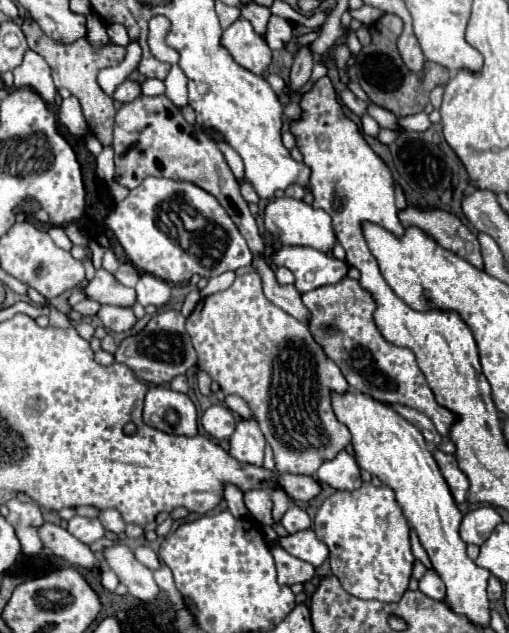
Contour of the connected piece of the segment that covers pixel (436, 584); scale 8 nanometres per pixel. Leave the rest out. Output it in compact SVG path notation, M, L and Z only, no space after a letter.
M426 571L426 575L420 579L420 591L434 601L446 601L446 585L436 571Z

